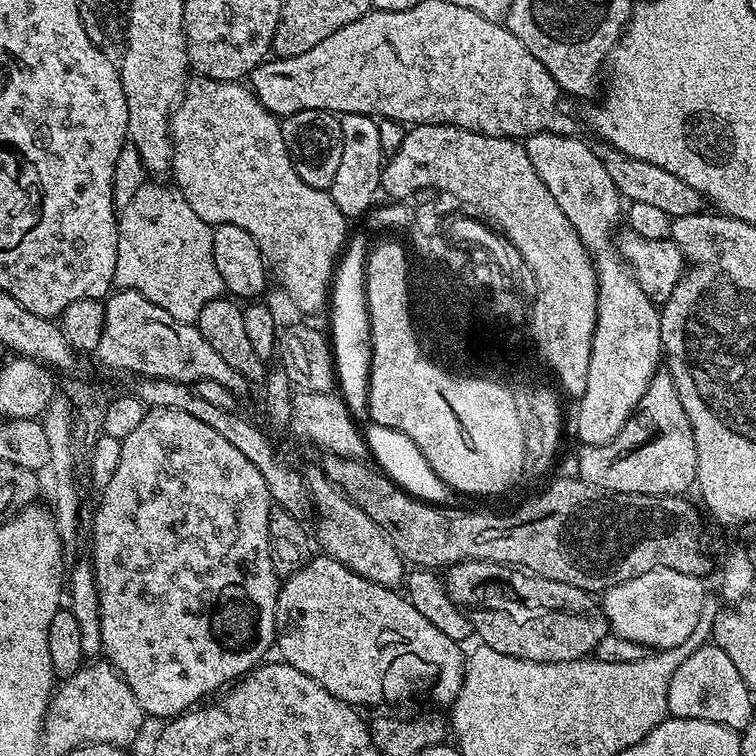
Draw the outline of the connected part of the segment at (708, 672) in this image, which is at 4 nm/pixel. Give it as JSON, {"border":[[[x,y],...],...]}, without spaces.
{"border":[[[709,642],[686,658],[670,678],[668,691],[668,711],[678,718],[698,718],[725,724],[733,730],[742,730],[754,715],[753,693],[749,692],[742,674],[734,667],[734,662],[715,643]]]}

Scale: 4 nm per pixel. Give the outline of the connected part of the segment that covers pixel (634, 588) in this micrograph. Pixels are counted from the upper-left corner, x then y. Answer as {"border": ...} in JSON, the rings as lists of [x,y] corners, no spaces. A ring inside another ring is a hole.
{"border":[[[659,568],[650,570],[650,574],[638,574],[638,578],[630,578],[630,582],[609,588],[602,596],[602,611],[611,635],[643,644],[648,650],[678,646],[690,634],[694,634],[694,626],[701,617],[702,600],[706,593],[704,583],[699,576]]]}

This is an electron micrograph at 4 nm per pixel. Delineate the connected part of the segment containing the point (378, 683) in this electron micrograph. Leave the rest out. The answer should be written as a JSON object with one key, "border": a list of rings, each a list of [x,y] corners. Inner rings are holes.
{"border":[[[325,554],[313,555],[302,570],[287,577],[276,594],[276,642],[279,659],[314,678],[327,692],[353,706],[376,704],[380,699],[396,704],[415,692],[429,696],[436,704],[451,705],[464,685],[466,652],[457,641],[426,622],[407,595],[359,576],[342,562]]]}

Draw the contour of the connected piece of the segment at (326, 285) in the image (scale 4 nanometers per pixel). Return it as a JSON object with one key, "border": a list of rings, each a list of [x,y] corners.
{"border":[[[197,75],[195,78],[189,79],[184,89],[184,94],[180,98],[180,103],[172,111],[170,135],[172,137],[172,166],[170,176],[176,179],[174,181],[175,187],[178,189],[180,195],[184,197],[185,202],[190,206],[190,210],[194,210],[194,214],[198,214],[198,218],[202,218],[207,224],[213,226],[218,224],[233,224],[234,226],[245,228],[258,242],[260,252],[264,255],[265,261],[270,265],[275,279],[276,276],[280,279],[280,284],[284,287],[285,294],[302,311],[322,311],[323,313],[326,305],[329,303],[330,285],[337,261],[345,249],[345,244],[350,239],[350,232],[348,232],[350,222],[344,217],[342,210],[338,210],[338,206],[334,206],[334,198],[331,194],[322,188],[306,186],[306,182],[302,182],[302,178],[298,178],[298,170],[294,170],[294,162],[290,162],[290,154],[286,150],[286,142],[282,138],[280,120],[264,108],[262,102],[256,97],[247,83],[238,80],[212,80],[209,76]]]}

